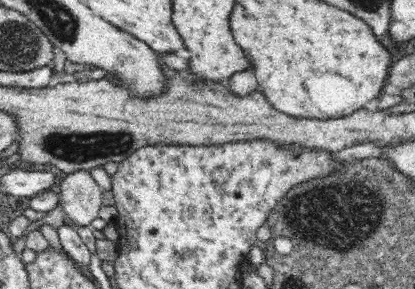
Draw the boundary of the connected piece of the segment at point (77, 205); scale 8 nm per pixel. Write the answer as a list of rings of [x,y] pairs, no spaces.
[[[79,170],[68,174],[60,183],[59,203],[70,218],[80,226],[90,226],[95,218],[99,218],[99,210],[103,203],[103,189],[93,179],[89,171]]]

